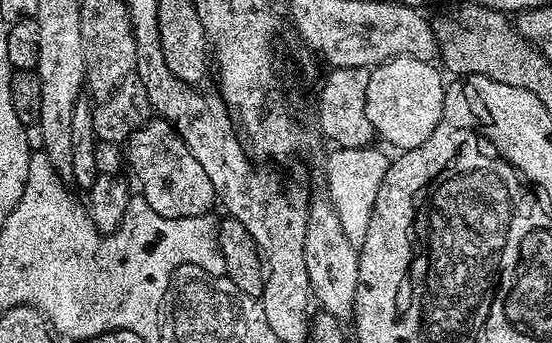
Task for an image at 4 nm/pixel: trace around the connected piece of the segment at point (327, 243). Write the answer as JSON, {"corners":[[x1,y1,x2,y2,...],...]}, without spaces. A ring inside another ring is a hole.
{"corners":[[321,196,309,203,310,219,306,225,306,267,313,301,323,310,340,320,350,320,354,317,354,301,358,287,358,252,359,247,344,236,344,228,340,228,340,216,336,216,336,208,330,203,329,197]]}

